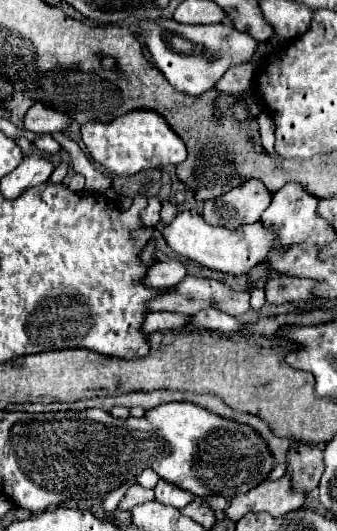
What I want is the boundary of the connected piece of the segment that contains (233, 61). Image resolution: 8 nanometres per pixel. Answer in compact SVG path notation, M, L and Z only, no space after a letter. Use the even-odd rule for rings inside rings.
M145 20L141 22L141 38L147 42L149 52L155 60L155 66L163 72L163 76L169 80L173 88L185 94L199 96L207 90L211 90L223 74L237 64L253 62L255 64L255 54L259 50L259 42L253 36L247 36L239 32L231 24L213 24L213 26L191 26L191 24L179 24L175 20Z

